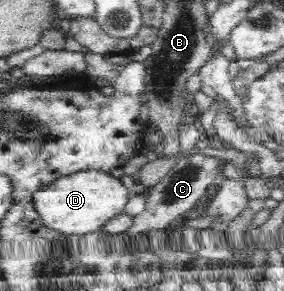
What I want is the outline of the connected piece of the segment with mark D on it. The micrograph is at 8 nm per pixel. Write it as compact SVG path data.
M85 170L61 176L52 183L45 184L32 196L32 205L47 229L72 237L85 236L101 228L112 216L122 212L131 194L109 173L99 170Z

